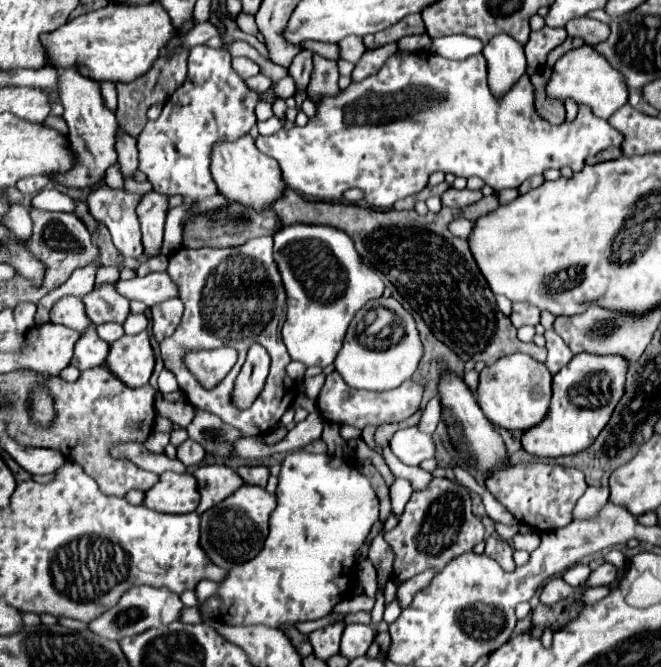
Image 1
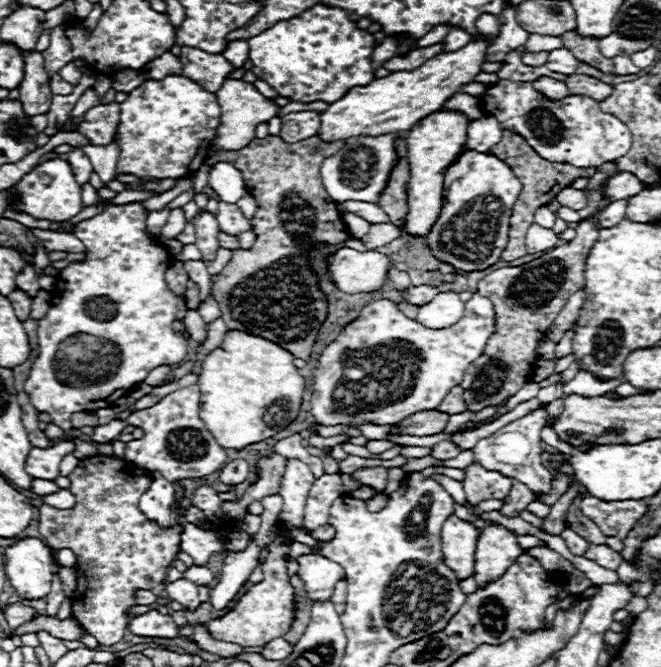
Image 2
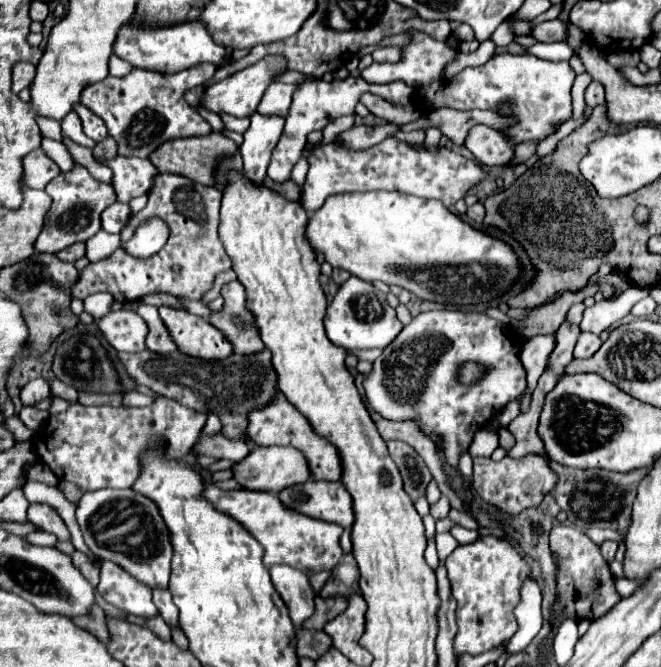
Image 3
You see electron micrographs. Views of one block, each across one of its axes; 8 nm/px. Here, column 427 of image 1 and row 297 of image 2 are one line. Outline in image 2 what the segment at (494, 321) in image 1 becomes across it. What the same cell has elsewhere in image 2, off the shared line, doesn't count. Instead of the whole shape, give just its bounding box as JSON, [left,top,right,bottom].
[206,136,350,360]

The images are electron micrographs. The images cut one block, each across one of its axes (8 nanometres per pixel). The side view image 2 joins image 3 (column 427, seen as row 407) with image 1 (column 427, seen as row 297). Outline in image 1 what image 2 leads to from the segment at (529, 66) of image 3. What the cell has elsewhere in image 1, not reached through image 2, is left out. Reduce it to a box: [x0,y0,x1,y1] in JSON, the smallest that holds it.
[256,52,622,210]

